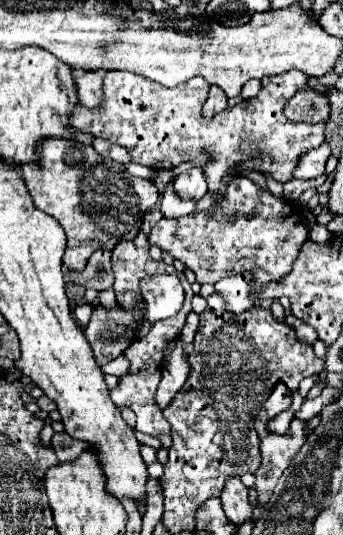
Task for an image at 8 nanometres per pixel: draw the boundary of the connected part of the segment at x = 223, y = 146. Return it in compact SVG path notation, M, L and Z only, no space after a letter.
M108 71L104 75L104 101L98 109L86 109L82 105L76 105L74 115L70 119L70 125L76 127L78 131L84 133L92 133L94 137L100 139L108 139L116 145L122 145L128 149L130 157L134 163L146 165L146 167L156 167L156 169L172 169L178 167L184 161L192 161L202 149L210 151L214 155L214 161L204 169L206 171L206 179L208 179L208 191L218 191L220 197L226 191L226 187L222 187L222 177L224 173L232 173L234 177L240 177L244 171L256 169L260 173L270 173L274 179L278 179L280 183L288 181L292 177L292 171L298 163L298 157L312 149L318 147L324 141L324 123L316 123L316 125L308 125L308 123L292 123L284 117L282 109L284 103L298 91L304 89L306 83L306 75L298 73L298 71L286 71L282 75L274 75L274 77L264 77L262 79L262 89L256 97L240 101L234 109L222 111L218 117L214 119L206 119L202 117L202 105L208 97L208 83L202 77L194 77L190 81L186 81L184 85L178 85L174 89L166 89L142 75L136 73L128 73L128 71Z

